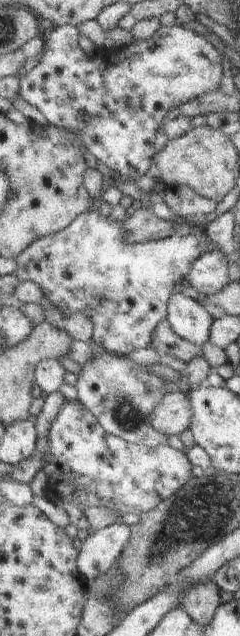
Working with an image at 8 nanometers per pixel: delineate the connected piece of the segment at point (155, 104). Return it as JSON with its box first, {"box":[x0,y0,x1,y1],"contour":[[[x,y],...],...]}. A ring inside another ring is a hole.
{"box":[19,24,224,180],"contour":[[[175,24],[172,27],[162,27],[153,39],[149,41],[136,40],[135,43],[128,45],[126,49],[116,50],[114,55],[104,55],[100,53],[98,57],[88,57],[82,47],[78,45],[78,39],[81,34],[76,26],[66,25],[58,27],[51,27],[49,30],[45,30],[45,47],[42,51],[43,56],[39,65],[30,71],[26,76],[19,76],[21,79],[21,98],[28,104],[34,106],[41,112],[49,124],[54,125],[56,128],[67,128],[78,132],[85,141],[86,148],[94,155],[94,158],[107,166],[110,170],[117,172],[124,178],[131,178],[132,180],[138,180],[140,177],[144,177],[148,171],[154,171],[154,158],[158,155],[156,153],[156,132],[161,129],[164,123],[167,122],[166,113],[170,109],[180,108],[184,103],[193,101],[208,93],[220,90],[220,83],[222,83],[222,77],[224,77],[224,59],[220,51],[202,35],[194,33],[193,29],[189,29],[189,26]]]}

